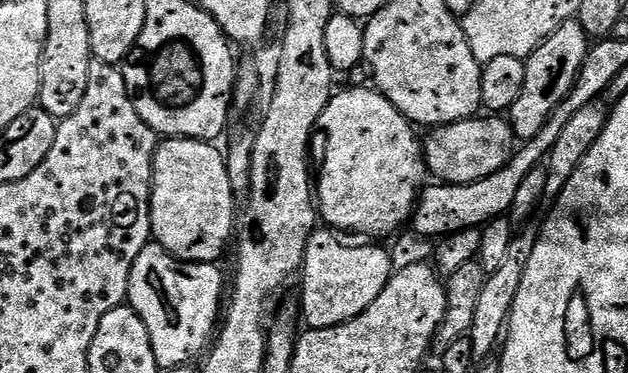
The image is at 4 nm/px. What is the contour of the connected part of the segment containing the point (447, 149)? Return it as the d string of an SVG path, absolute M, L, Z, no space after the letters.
M489 115L469 118L457 124L434 128L423 145L428 172L438 180L452 185L466 185L486 178L508 165L517 150L517 140L506 118Z

